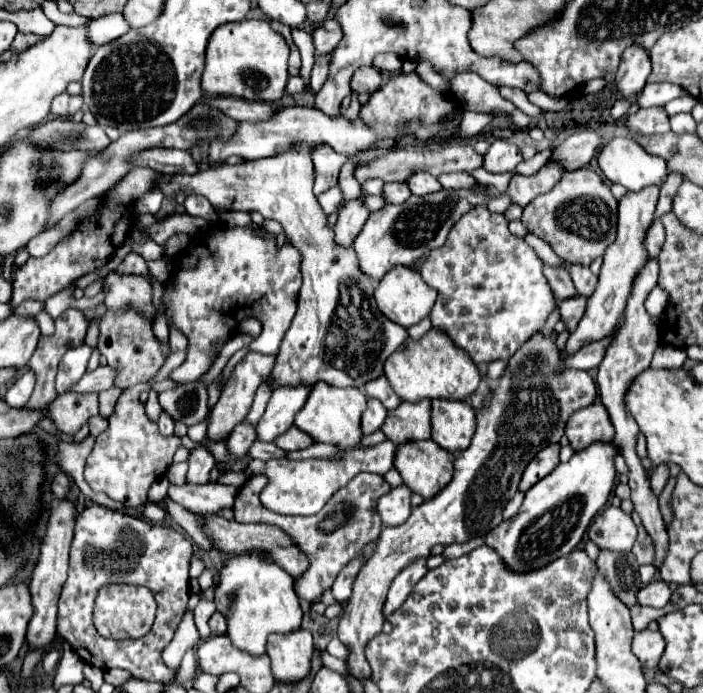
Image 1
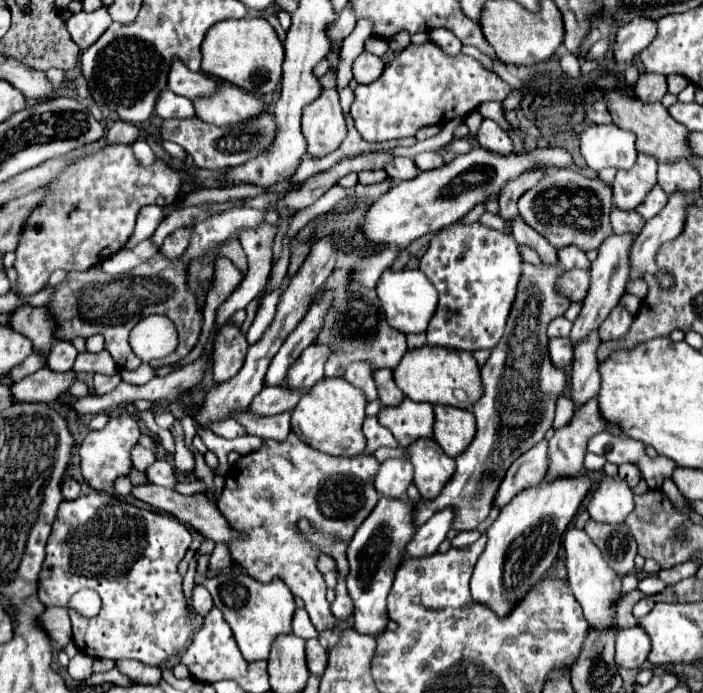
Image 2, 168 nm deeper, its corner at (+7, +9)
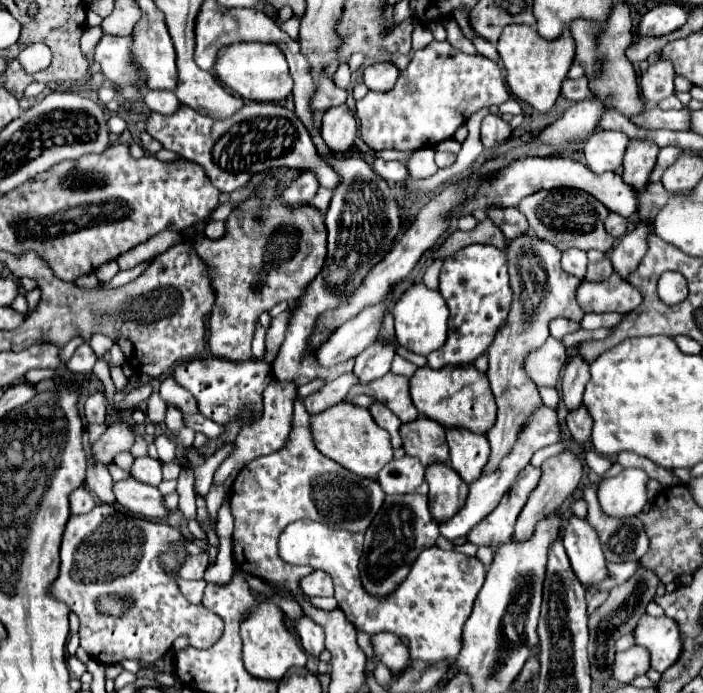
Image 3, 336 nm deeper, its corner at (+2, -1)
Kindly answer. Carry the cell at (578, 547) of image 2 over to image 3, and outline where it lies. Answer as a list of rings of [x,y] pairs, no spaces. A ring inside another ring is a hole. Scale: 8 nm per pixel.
[[[570,515],[562,527],[562,539],[572,569],[586,587],[588,583],[596,583],[596,579],[602,581],[606,577],[606,559],[598,533],[586,519]]]

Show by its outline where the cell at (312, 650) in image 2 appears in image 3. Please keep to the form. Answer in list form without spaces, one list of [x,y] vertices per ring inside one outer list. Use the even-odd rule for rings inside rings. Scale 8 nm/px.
[[[302,615],[300,619],[294,621],[296,633],[300,637],[300,643],[304,649],[308,649],[312,655],[320,655],[324,649],[324,631],[322,627],[312,621],[308,615]]]

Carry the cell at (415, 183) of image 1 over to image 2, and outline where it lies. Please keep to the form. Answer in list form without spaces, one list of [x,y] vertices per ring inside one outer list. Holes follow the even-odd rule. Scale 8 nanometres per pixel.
[[[395,157],[395,161],[391,161],[391,165],[387,165],[385,171],[387,171],[389,177],[395,179],[395,181],[415,179],[415,177],[419,175],[419,167],[417,167],[415,161],[409,159],[409,157]]]

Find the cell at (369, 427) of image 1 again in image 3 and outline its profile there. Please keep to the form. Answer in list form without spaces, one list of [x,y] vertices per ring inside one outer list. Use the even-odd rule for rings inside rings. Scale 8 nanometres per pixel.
[[[374,341],[372,347],[366,347],[358,357],[354,365],[354,373],[360,377],[360,383],[368,383],[376,377],[382,377],[390,371],[392,359],[394,359],[396,347],[386,341]]]

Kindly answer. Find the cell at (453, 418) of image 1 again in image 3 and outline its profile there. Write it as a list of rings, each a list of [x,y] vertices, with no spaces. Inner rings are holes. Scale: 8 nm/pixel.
[[[446,429],[446,439],[450,447],[450,467],[460,473],[460,477],[472,485],[480,479],[484,465],[490,457],[490,443],[484,435],[472,435],[472,431]]]

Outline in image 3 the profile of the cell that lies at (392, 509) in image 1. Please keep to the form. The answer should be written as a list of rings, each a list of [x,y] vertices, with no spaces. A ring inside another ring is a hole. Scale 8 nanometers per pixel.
[[[404,455],[400,459],[392,459],[382,467],[378,475],[378,483],[382,485],[386,495],[414,493],[416,487],[424,481],[424,465],[420,459]]]

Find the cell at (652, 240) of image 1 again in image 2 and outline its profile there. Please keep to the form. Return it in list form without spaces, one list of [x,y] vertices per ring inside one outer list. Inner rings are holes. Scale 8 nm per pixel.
[[[611,209],[611,225],[613,225],[613,231],[617,235],[639,235],[643,231],[643,225],[645,225],[645,219],[637,213],[637,211],[631,211],[631,213],[623,213],[619,209]]]

